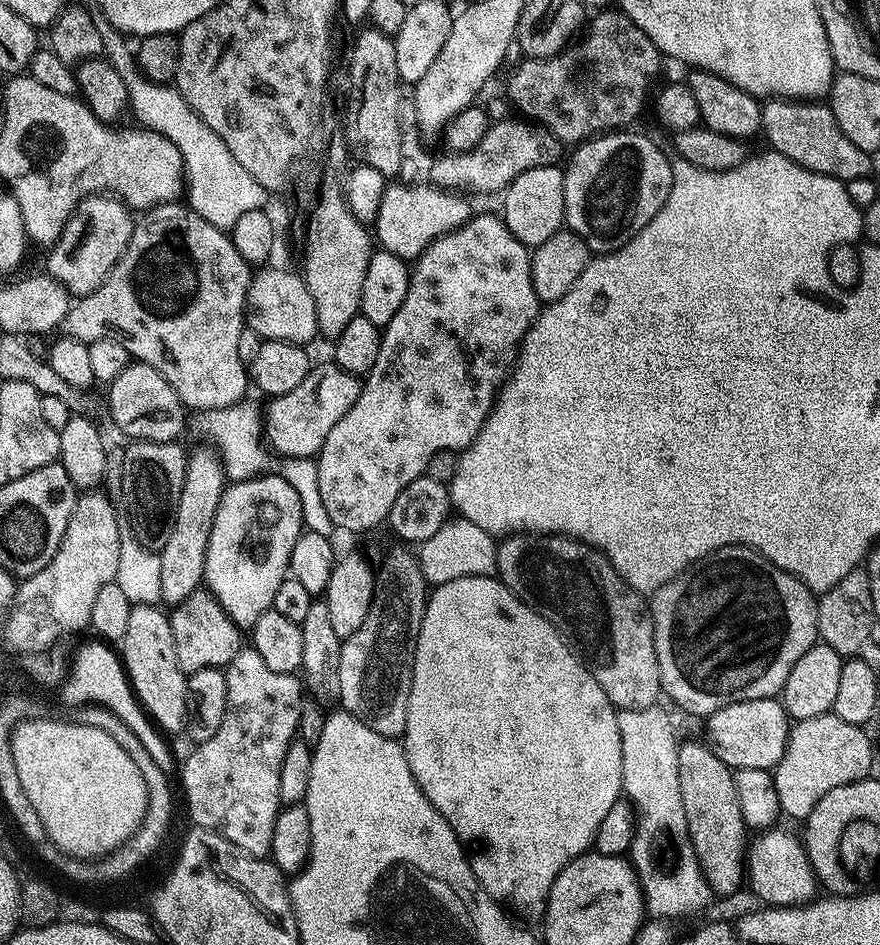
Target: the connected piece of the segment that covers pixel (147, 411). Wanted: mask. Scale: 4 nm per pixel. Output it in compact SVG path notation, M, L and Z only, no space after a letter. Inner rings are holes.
M128 362L120 373L107 385L108 412L116 428L129 441L149 440L150 442L173 442L184 428L184 403L174 394L174 386L154 370L154 366L139 362Z

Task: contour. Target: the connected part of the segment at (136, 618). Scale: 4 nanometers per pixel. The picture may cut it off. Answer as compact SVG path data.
M133 603L126 618L126 632L118 642L118 655L128 673L128 681L136 693L136 699L145 712L165 733L180 732L184 719L190 716L188 703L188 678L178 666L178 654L174 650L174 636L168 621L169 613L163 607Z

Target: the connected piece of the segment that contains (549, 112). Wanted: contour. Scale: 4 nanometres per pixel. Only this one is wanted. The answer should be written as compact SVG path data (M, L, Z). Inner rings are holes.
M600 10L595 13L596 16L587 21L586 27L579 33L578 39L569 44L558 54L554 54L545 60L530 60L527 58L521 59L521 64L513 70L508 76L508 92L506 91L507 99L510 101L511 107L515 109L521 117L527 118L530 121L535 121L540 126L548 129L559 141L565 145L579 145L581 142L597 135L607 133L609 130L620 130L631 120L636 120L644 112L644 107L649 107L650 92L648 96L648 87L652 84L652 79L660 72L660 63L662 57L660 51L654 46L654 42L650 42L650 38L646 38L646 34L642 34L642 30L638 30L638 26L634 26L634 22L630 22L630 18L626 18L623 12L619 10Z

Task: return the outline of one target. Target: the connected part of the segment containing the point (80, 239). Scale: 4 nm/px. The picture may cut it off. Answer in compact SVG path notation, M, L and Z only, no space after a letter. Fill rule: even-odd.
M89 194L76 205L62 234L47 249L47 275L54 277L76 298L89 296L107 278L126 250L134 227L133 213L123 200L112 194Z

